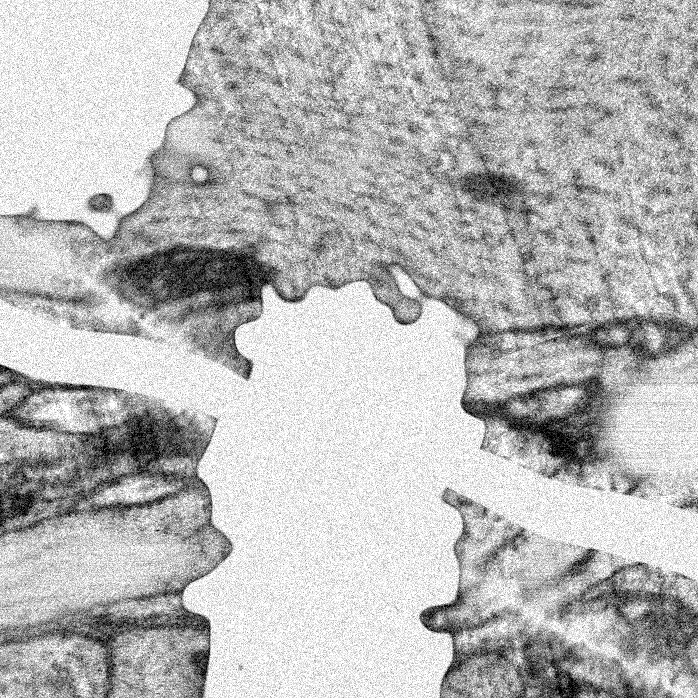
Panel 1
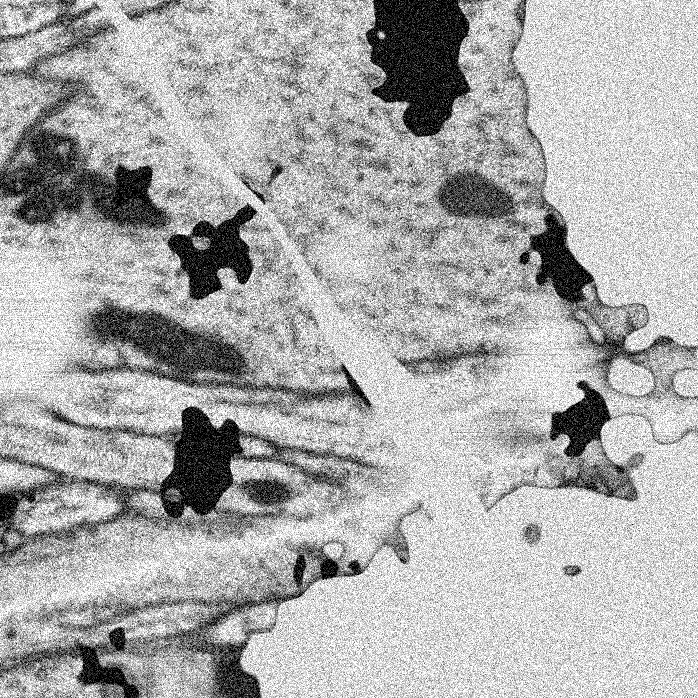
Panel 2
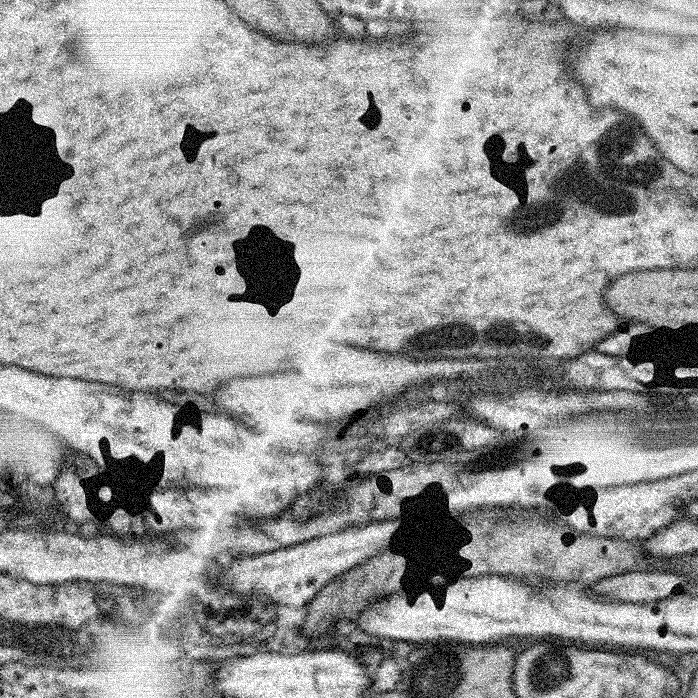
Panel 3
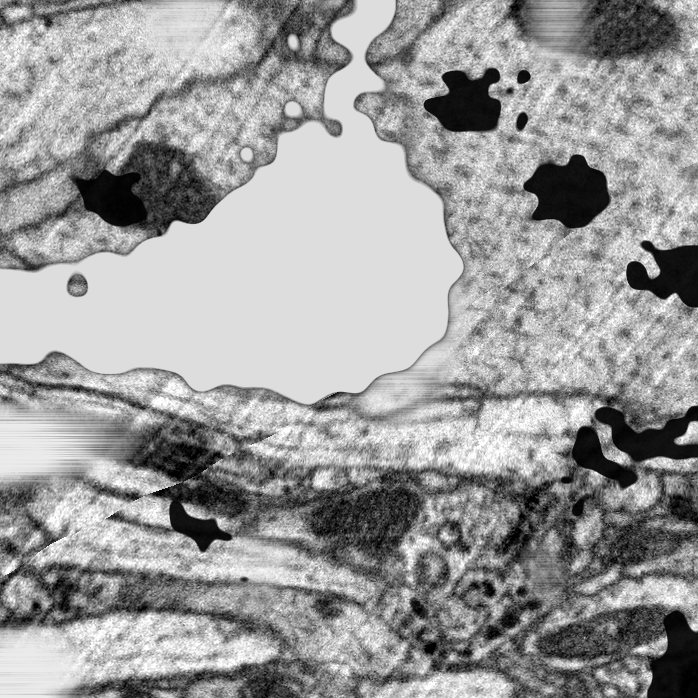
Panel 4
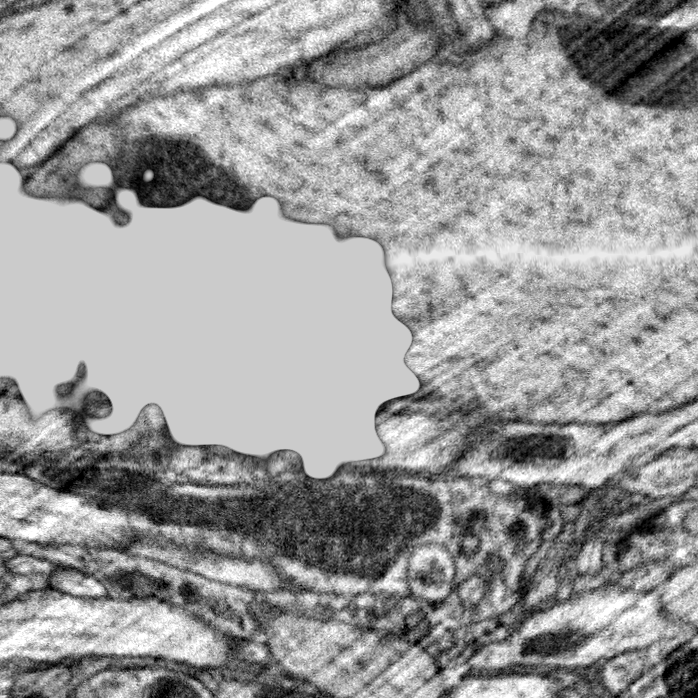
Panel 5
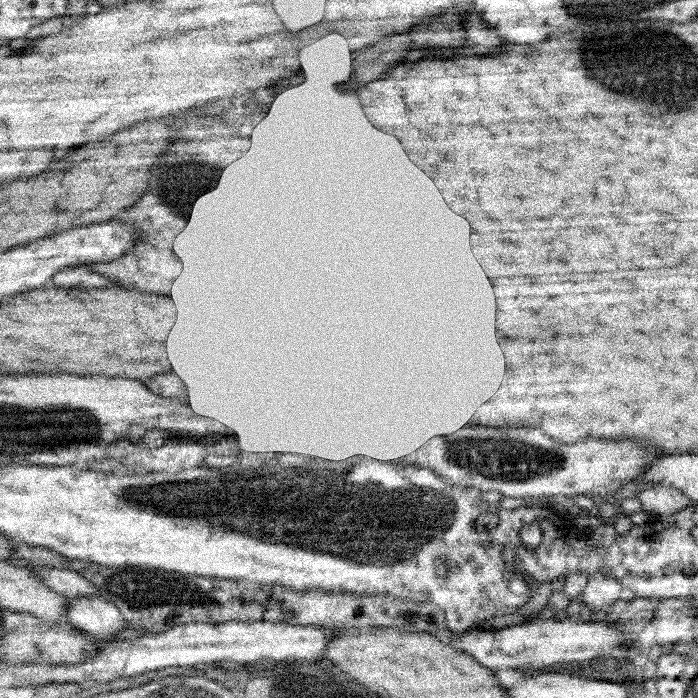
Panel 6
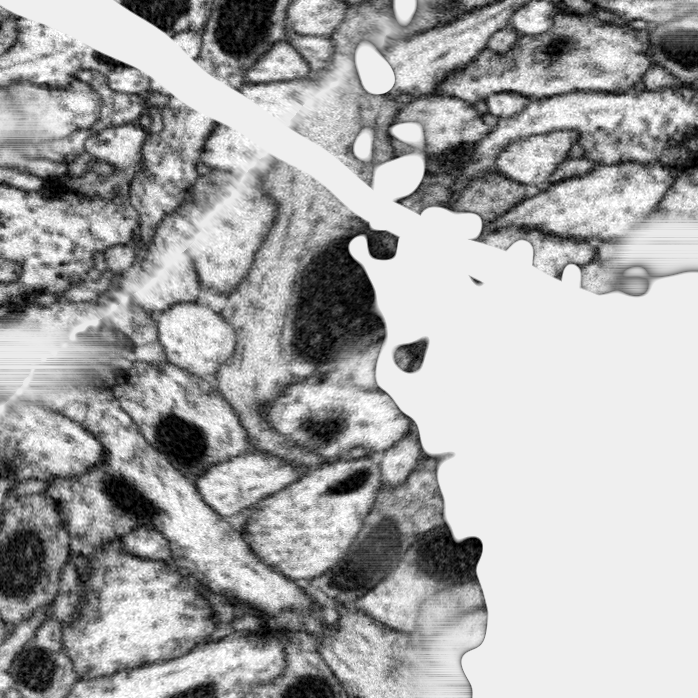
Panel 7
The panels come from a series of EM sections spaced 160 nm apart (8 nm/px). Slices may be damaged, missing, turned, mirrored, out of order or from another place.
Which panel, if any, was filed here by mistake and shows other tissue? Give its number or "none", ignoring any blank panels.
7

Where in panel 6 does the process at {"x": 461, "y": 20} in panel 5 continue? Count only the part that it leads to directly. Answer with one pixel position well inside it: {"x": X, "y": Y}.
{"x": 480, "y": 40}

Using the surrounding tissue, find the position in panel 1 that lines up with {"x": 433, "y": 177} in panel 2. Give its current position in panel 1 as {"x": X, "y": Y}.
{"x": 457, "y": 171}

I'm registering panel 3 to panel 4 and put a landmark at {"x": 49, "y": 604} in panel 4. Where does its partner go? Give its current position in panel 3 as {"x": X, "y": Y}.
{"x": 624, "y": 571}

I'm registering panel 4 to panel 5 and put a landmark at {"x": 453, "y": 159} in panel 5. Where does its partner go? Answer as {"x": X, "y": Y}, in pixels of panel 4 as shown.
{"x": 443, "y": 147}

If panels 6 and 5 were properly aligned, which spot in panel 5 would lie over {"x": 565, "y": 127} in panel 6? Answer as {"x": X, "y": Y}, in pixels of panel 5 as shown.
{"x": 583, "y": 141}

